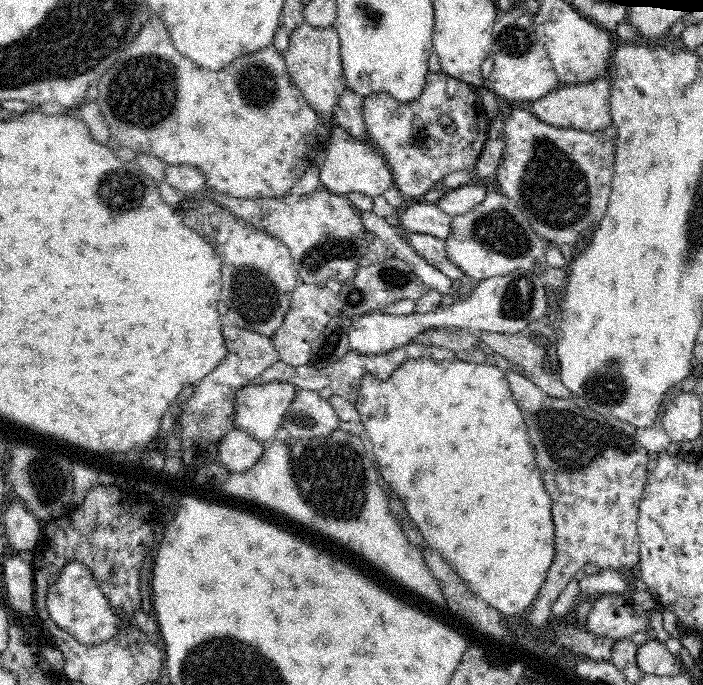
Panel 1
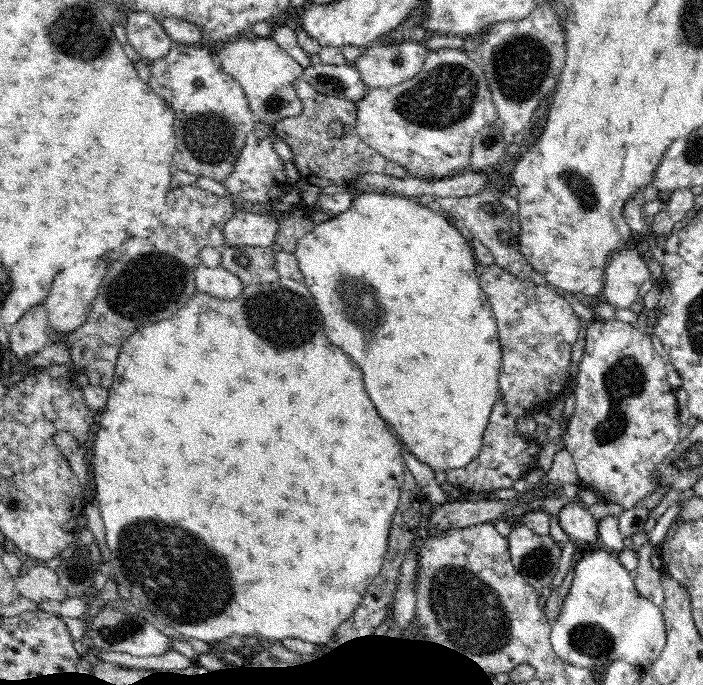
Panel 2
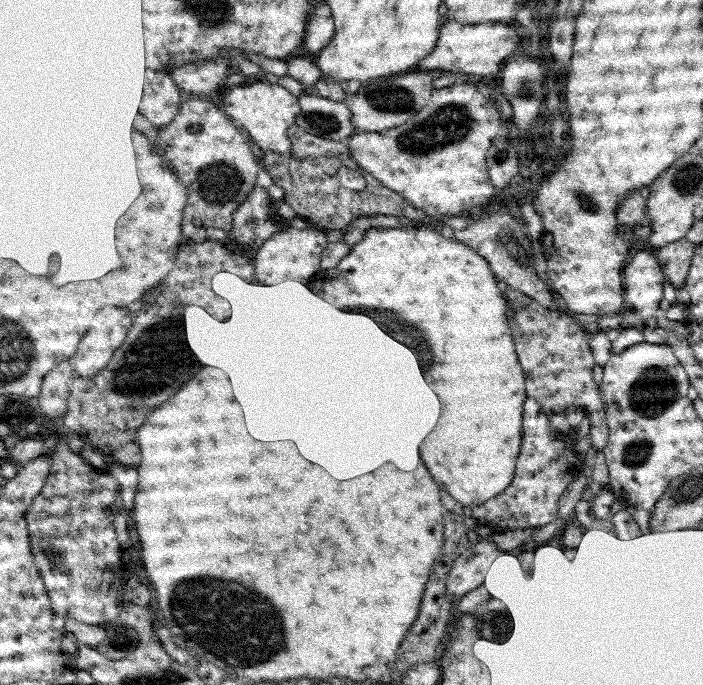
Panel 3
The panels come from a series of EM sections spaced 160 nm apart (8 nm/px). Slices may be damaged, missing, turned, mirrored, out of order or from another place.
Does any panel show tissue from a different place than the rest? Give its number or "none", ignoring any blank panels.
none

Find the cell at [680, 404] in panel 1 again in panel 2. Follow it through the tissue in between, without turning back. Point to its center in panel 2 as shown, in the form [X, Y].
[624, 275]

